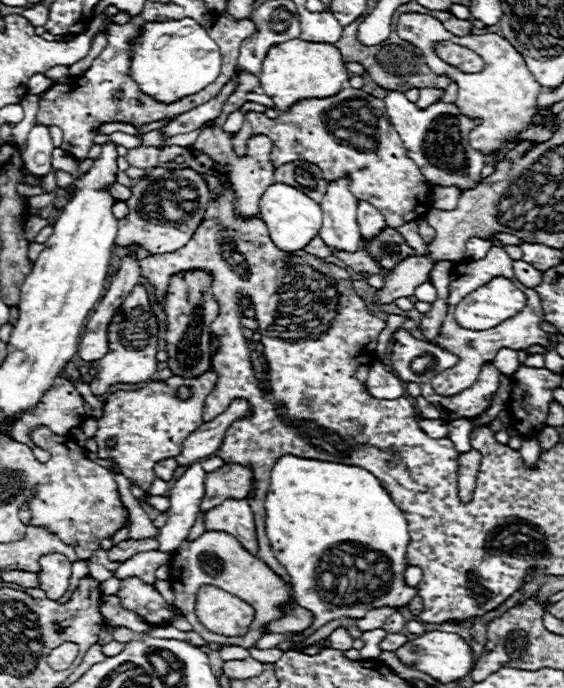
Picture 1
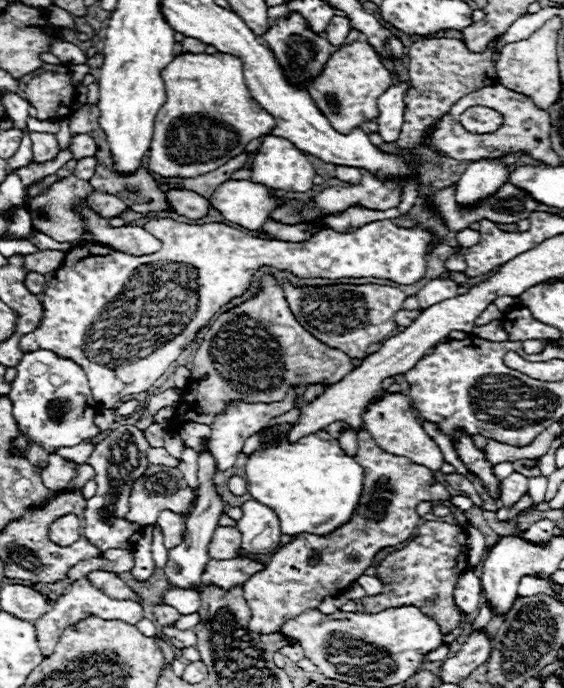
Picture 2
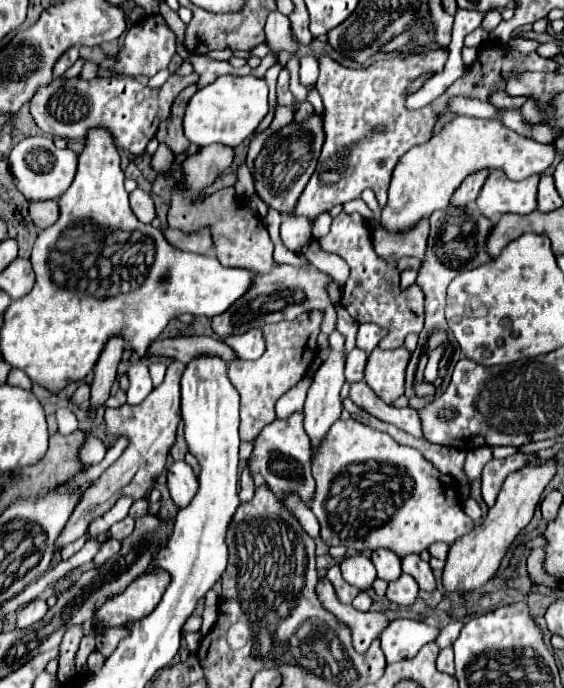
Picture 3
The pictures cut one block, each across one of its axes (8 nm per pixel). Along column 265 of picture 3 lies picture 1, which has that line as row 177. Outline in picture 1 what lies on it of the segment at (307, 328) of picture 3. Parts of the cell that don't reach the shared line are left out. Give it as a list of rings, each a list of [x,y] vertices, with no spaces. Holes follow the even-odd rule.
[[[344,88],[332,98],[298,102],[276,120],[270,120],[260,112],[248,112],[234,138],[238,154],[244,154],[246,138],[250,134],[264,134],[274,142],[274,166],[292,160],[308,160],[320,166],[328,182],[342,174],[350,174],[352,194],[356,194],[358,200],[372,202],[372,206],[384,214],[390,228],[416,220],[430,210],[428,196],[432,182],[428,182],[420,168],[406,156],[402,140],[386,116],[384,102],[364,90]]]

